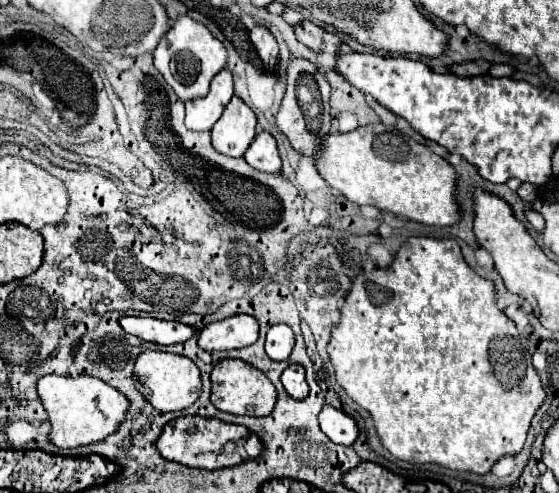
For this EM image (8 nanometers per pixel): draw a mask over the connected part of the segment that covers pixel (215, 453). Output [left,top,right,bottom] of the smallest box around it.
[157,416,265,470]

